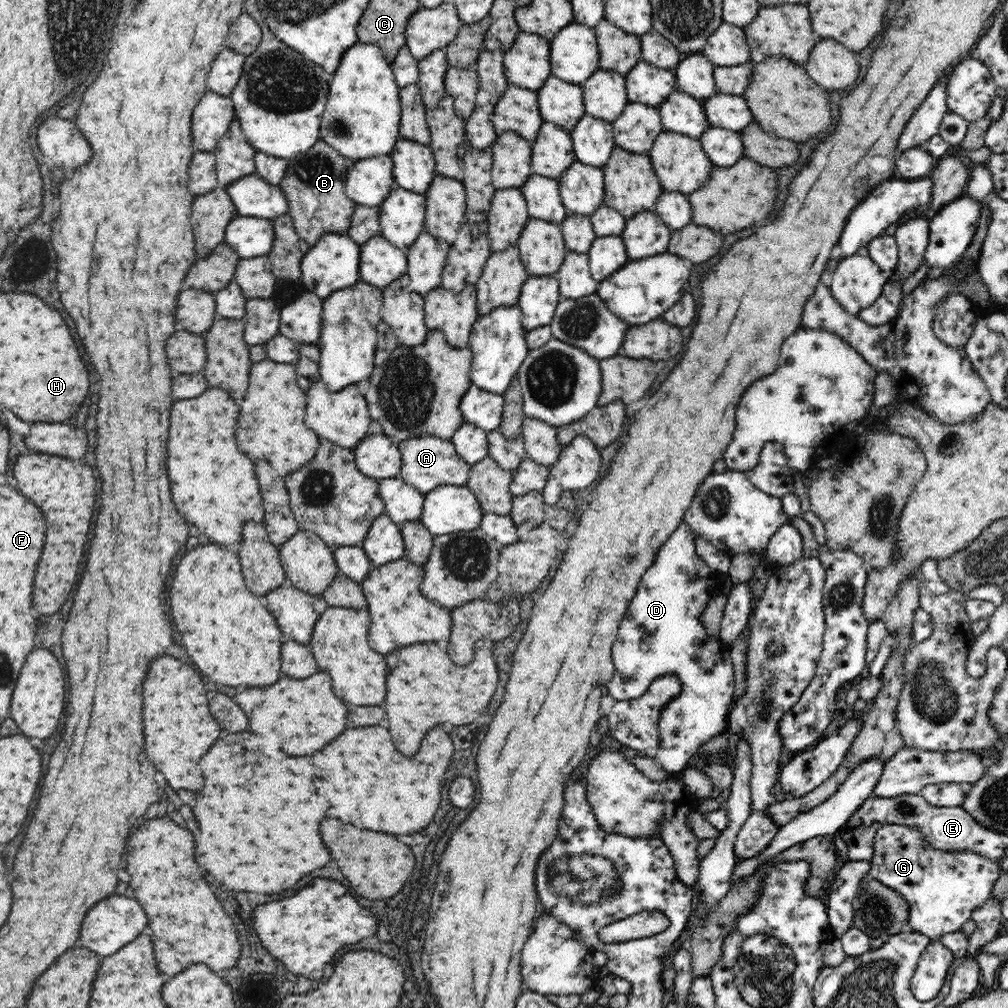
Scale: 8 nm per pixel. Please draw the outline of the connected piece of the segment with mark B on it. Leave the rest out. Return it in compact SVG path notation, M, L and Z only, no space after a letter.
M319 140L310 150L289 159L286 176L280 188L289 204L289 215L294 219L296 233L313 247L325 234L346 234L352 224L352 215L358 206L345 193L345 174L351 160Z

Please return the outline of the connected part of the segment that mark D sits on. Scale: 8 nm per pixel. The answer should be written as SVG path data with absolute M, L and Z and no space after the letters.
M682 523L670 540L664 543L656 555L656 562L648 568L638 585L636 594L630 600L628 608L617 630L614 642L615 677L607 684L607 694L618 701L629 701L640 698L648 692L654 680L666 675L676 675L680 681L680 694L674 696L659 718L659 736L656 750L653 752L656 761L670 773L682 771L690 757L697 752L698 746L720 734L726 727L732 696L734 694L735 666L731 661L728 644L708 636L701 621L702 613L718 594L720 583L724 580L725 570L720 574L704 563L696 552L695 540L700 537L688 523Z

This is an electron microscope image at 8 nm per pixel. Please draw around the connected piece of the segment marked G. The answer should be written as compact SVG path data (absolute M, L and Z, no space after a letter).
M901 824L882 825L874 837L874 856L871 860L870 876L878 882L897 890L909 905L909 927L912 932L932 940L939 940L944 934L959 932L962 926L972 920L972 914L986 906L992 888L1000 876L996 862L974 852L944 852L932 847L922 847L920 829Z

